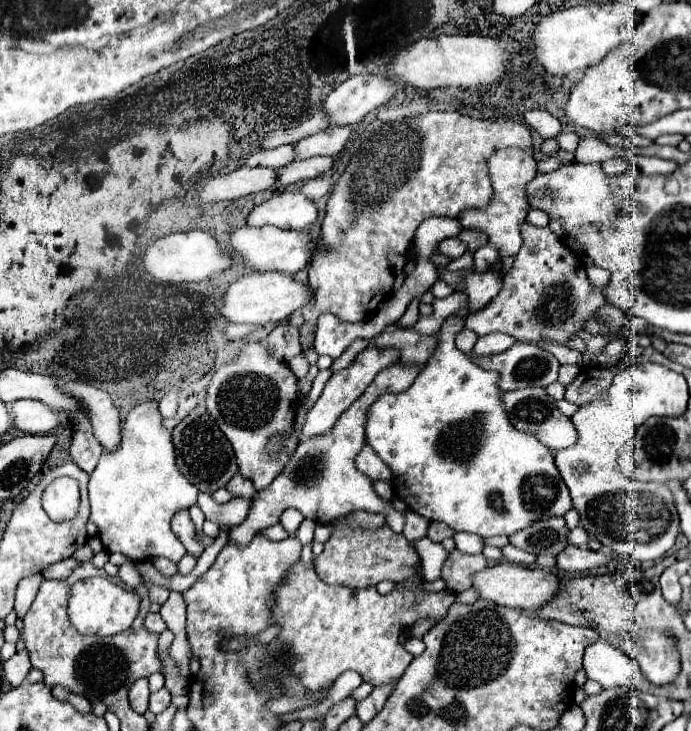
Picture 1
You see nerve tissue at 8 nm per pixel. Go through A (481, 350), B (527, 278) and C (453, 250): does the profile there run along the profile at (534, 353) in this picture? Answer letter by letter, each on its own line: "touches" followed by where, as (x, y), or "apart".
A: touches (494, 354)
B: touches (528, 342)
C: apart

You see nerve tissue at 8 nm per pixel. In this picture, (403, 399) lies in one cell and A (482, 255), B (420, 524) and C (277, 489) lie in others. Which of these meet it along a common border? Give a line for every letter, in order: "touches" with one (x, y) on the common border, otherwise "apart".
A: apart
B: touches (419, 514)
C: touches (382, 395)

